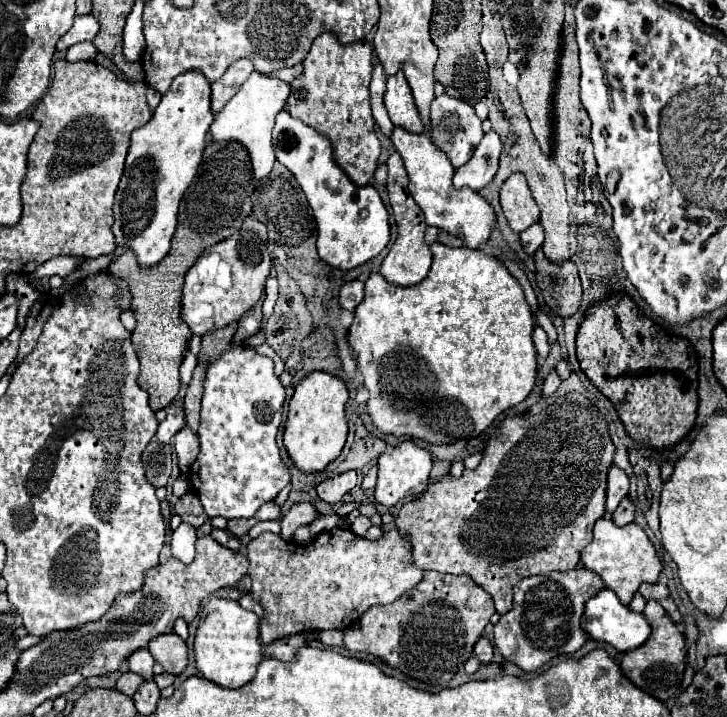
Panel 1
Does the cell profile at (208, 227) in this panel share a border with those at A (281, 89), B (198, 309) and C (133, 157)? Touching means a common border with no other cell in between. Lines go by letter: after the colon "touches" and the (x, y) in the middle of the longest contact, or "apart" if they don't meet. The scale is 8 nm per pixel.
A: touches (244, 149)
B: touches (194, 263)
C: touches (155, 263)

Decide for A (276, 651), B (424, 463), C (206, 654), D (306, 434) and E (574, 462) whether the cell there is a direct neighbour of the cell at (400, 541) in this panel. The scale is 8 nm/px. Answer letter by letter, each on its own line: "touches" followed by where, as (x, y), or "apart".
A: touches (283, 637)
B: apart
C: touches (259, 633)
D: apart
E: touches (410, 547)

